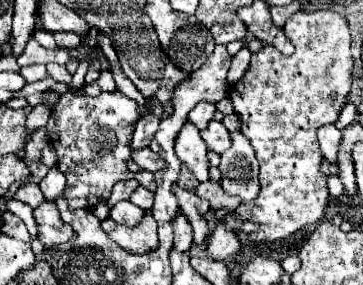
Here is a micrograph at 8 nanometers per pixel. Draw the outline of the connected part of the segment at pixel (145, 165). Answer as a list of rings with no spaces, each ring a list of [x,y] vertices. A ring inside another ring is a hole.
[[[143,147],[143,149],[135,149],[133,151],[133,161],[141,167],[141,169],[147,169],[151,173],[159,171],[163,167],[163,161],[161,157],[157,157],[157,153],[153,153],[149,147]]]

